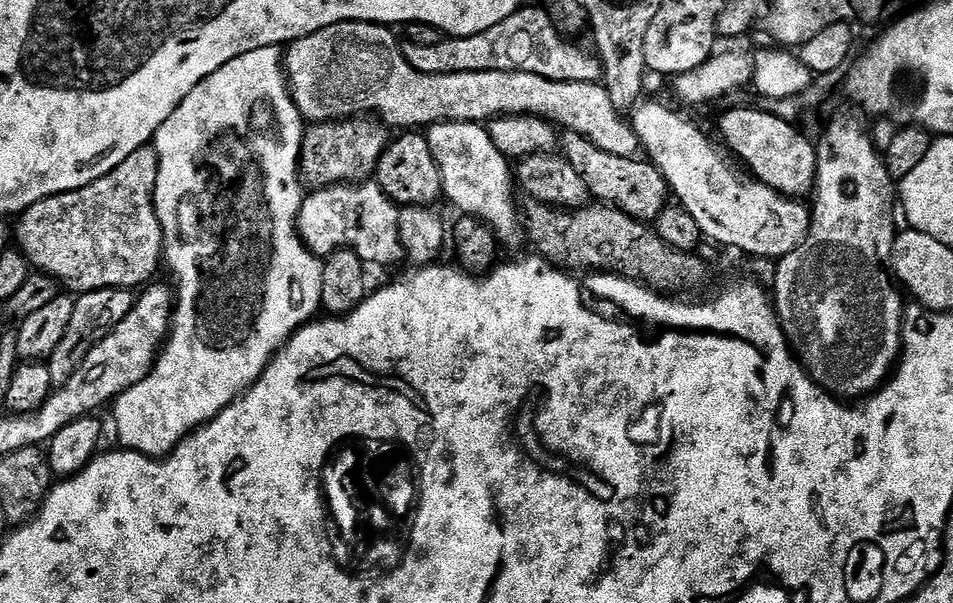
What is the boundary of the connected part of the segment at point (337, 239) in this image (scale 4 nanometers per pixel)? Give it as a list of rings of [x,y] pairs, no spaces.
[[[357,182],[355,184],[335,184],[329,188],[317,188],[309,191],[304,197],[300,213],[296,215],[296,226],[300,234],[300,239],[304,241],[304,245],[313,252],[315,256],[327,258],[332,256],[340,248],[350,248],[354,254],[358,254],[358,258],[362,258],[365,265],[372,266],[372,264],[396,264],[399,260],[405,257],[406,250],[402,246],[402,238],[398,230],[398,218],[400,217],[400,208],[389,196],[387,196],[375,182]]]

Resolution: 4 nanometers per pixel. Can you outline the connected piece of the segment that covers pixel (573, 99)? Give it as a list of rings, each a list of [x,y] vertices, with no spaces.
[[[347,20],[345,24],[326,26],[287,45],[282,56],[282,67],[288,78],[292,100],[305,121],[327,124],[334,120],[360,118],[371,114],[393,129],[400,128],[396,130],[424,130],[433,124],[445,124],[447,120],[478,124],[495,120],[497,116],[541,116],[561,129],[582,134],[582,138],[594,142],[594,146],[610,154],[635,157],[641,151],[635,127],[614,108],[603,83],[554,82],[538,74],[502,70],[470,74],[422,74],[414,70],[410,62],[406,62],[401,41],[396,41],[392,32],[395,31],[383,24],[370,24],[367,20]]]

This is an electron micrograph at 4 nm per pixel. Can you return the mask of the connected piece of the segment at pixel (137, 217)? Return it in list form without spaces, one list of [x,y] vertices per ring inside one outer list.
[[[145,146],[134,150],[134,154],[130,154],[126,162],[114,166],[110,174],[78,190],[39,200],[19,213],[14,224],[15,243],[35,271],[54,277],[69,293],[97,292],[103,288],[139,289],[155,277],[152,275],[156,267],[161,267],[164,254],[164,231],[152,201],[157,176],[158,154],[155,147]]]

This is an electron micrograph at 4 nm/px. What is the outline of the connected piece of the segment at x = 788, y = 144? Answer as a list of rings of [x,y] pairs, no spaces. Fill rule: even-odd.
[[[758,107],[732,108],[720,118],[720,136],[728,143],[727,151],[740,156],[740,160],[749,168],[751,175],[759,180],[761,184],[770,186],[775,192],[788,196],[791,200],[803,201],[813,195],[816,186],[816,149],[817,145],[812,144],[799,132],[800,129],[795,123],[783,121],[775,115],[762,112]]]

